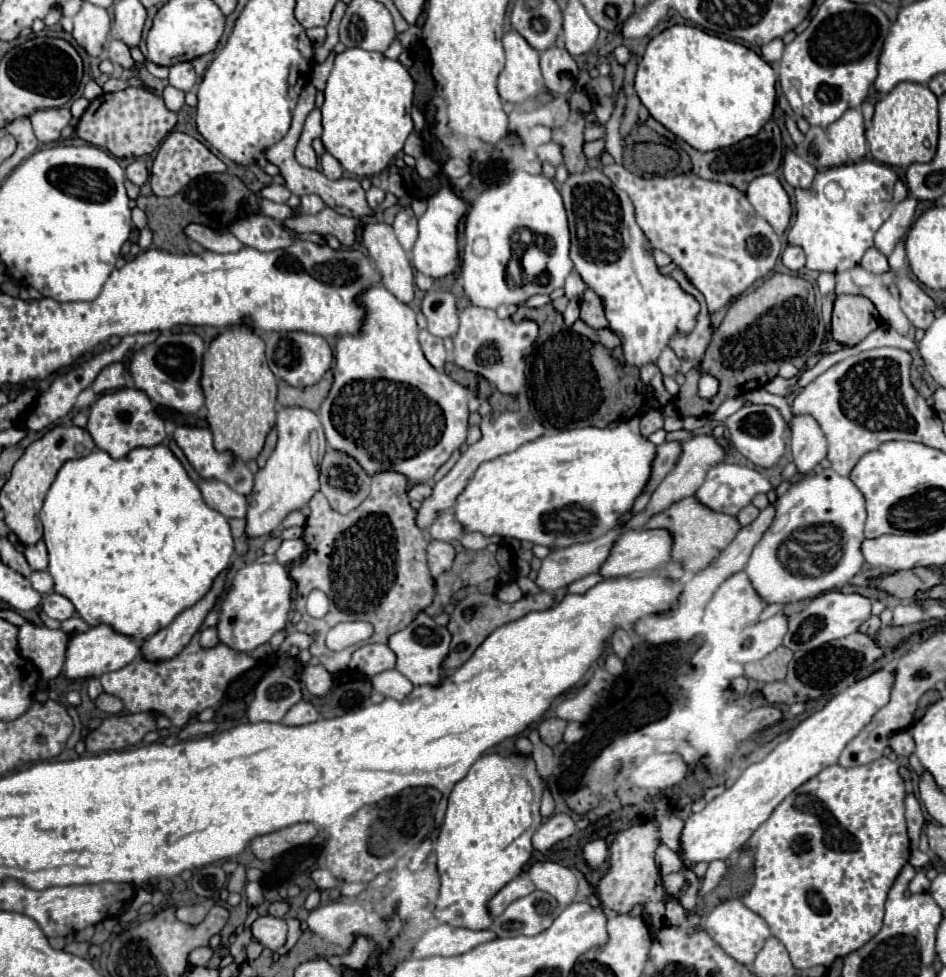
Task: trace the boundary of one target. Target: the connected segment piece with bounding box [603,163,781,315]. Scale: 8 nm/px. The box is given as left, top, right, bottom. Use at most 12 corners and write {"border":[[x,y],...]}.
{"border":[[603,173],[709,315],[775,267],[773,227],[733,185]]}

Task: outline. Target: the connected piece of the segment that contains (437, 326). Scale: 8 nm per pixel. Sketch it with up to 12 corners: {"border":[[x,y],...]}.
{"border":[[431,291],[421,307],[427,331],[453,337],[457,331],[455,297]]}

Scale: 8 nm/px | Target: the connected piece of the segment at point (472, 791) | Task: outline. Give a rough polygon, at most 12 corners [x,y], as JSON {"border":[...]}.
{"border":[[483,755],[437,839],[435,917],[491,929],[531,859],[535,763]]}

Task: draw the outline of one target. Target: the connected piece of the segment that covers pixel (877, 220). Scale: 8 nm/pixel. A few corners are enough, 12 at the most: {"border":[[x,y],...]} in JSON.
{"border":[[859,161],[795,189],[787,235],[811,271],[859,265],[895,171]]}

